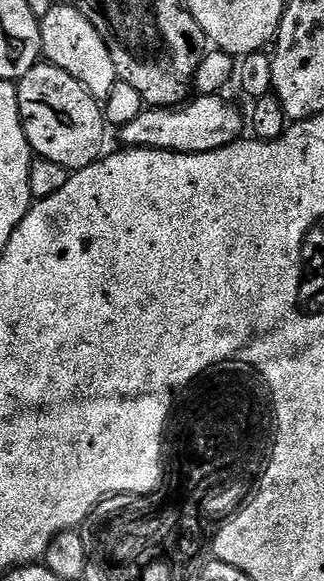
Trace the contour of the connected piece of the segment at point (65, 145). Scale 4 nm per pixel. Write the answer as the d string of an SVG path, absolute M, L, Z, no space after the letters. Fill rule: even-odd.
M39 63L17 82L18 106L24 135L31 150L41 160L60 163L77 171L101 161L106 149L108 122L103 106L68 71L49 63Z

